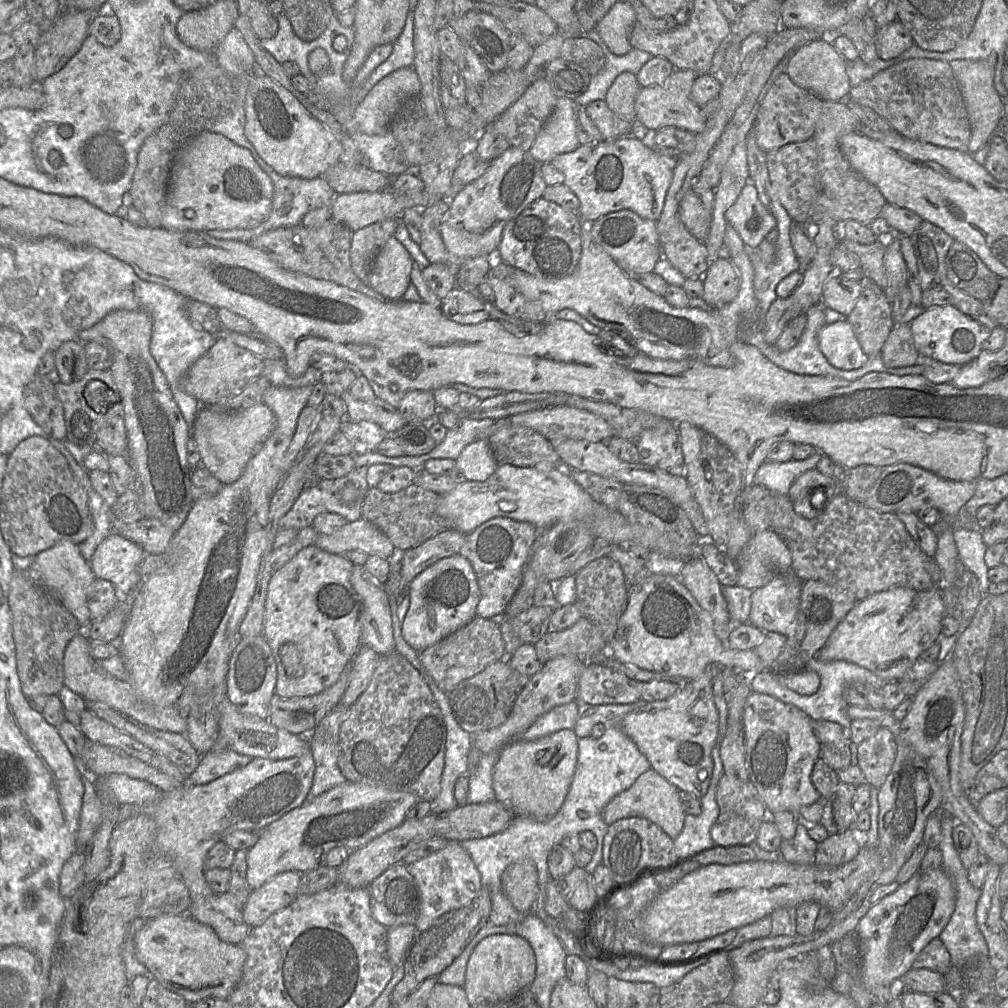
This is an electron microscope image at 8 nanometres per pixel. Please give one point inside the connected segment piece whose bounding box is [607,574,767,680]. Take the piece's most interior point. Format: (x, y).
(663, 629)

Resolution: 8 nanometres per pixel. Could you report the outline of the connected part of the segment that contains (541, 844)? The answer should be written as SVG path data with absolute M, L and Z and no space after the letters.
M586 703L585 710L590 711L589 721L605 726L604 734L594 739L591 736L578 739L577 763L568 794L558 810L549 820L540 822L529 817L515 817L508 833L518 835L512 842L522 845L522 851L516 855L518 860L533 860L539 875L544 876L544 864L548 866L548 856L553 847L561 844L563 838L582 831L592 832L597 840L591 860L584 867L587 874L592 874L602 861L603 839L608 830L601 816L603 808L618 794L629 789L637 778L651 769L647 758L639 751L635 743L622 731L620 723L629 713L645 703L592 705Z

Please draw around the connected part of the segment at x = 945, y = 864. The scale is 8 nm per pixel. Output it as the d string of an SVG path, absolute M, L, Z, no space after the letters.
M944 812L944 814L942 813L941 838L939 844L939 849L943 856L941 868L948 874L953 882L956 892L956 901L954 912L939 935L939 939L949 951L952 965L960 966L965 960L972 956L988 956L988 946L976 922L976 906L981 896L981 889L975 888L968 880L968 870L963 867L954 847L952 833L956 823L957 821L949 814L946 812Z

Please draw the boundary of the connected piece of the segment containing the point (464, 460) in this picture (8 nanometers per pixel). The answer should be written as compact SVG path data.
M487 440L470 443L455 461L460 478L468 481L486 481L498 466Z

